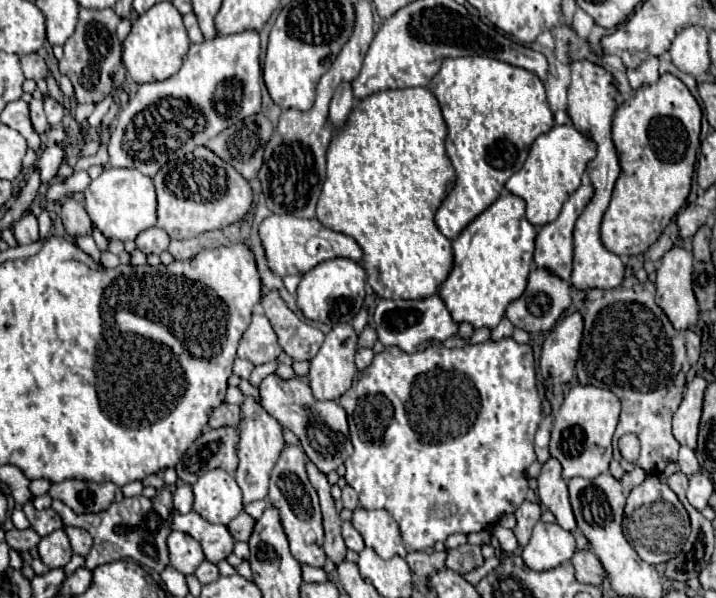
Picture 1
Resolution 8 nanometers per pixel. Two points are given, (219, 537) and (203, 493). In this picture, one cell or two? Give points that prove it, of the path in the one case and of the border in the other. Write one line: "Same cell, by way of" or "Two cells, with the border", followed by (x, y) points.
Two cells, with the border (193, 510), (196, 511), (198, 515), (201, 515), (204, 519), (206, 519), (206, 521), (209, 521), (210, 523), (226, 525)

